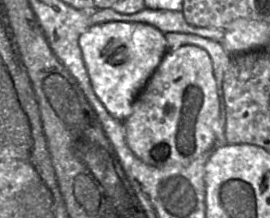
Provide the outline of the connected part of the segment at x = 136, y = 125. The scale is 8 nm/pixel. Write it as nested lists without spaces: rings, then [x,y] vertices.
[[[183,46],[167,53],[144,90],[133,103],[133,114],[125,120],[127,143],[144,163],[160,167],[186,166],[209,151],[216,141],[216,122],[220,116],[220,100],[217,92],[213,65],[209,54],[196,46]]]

